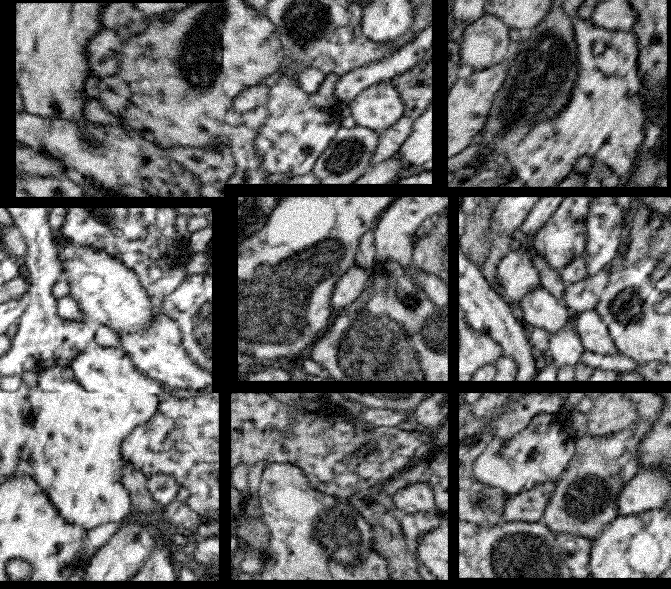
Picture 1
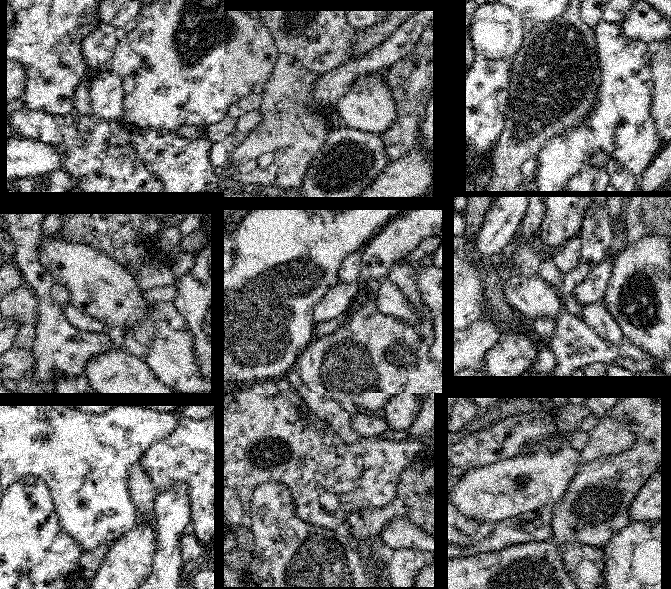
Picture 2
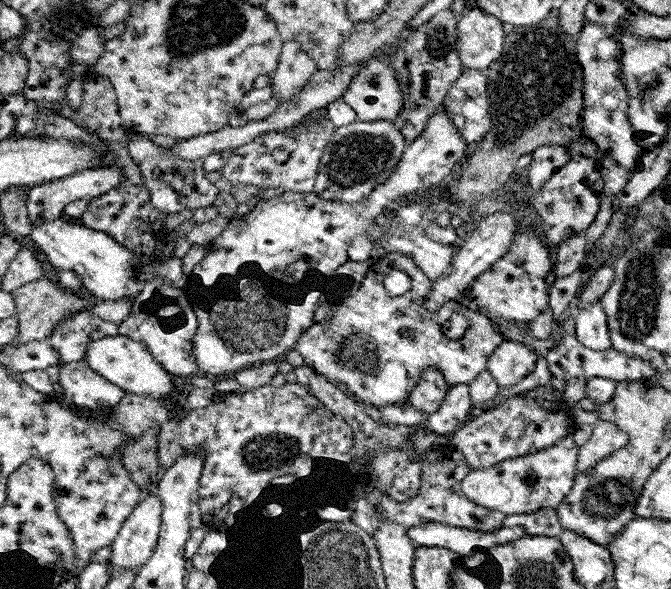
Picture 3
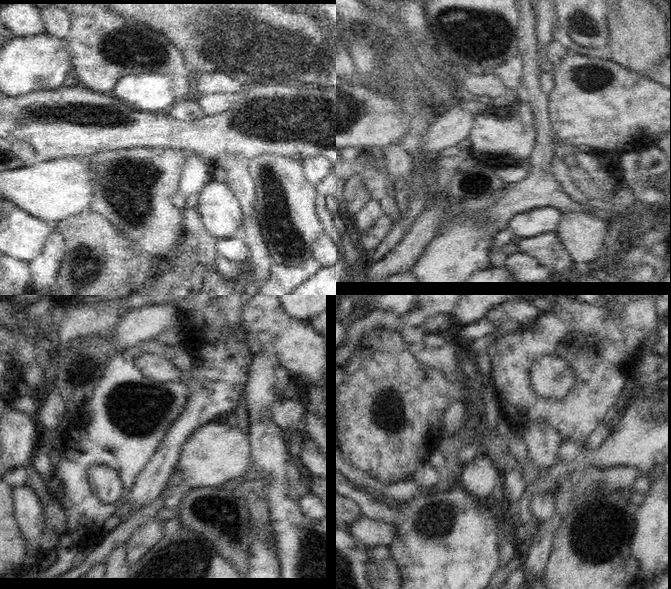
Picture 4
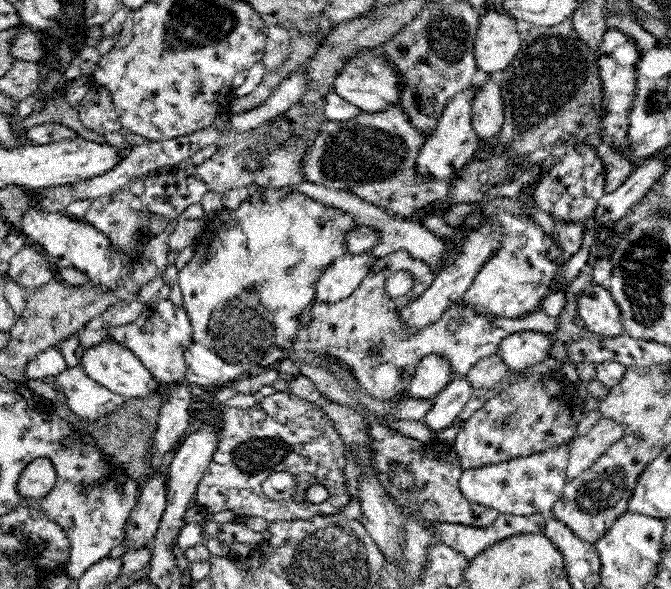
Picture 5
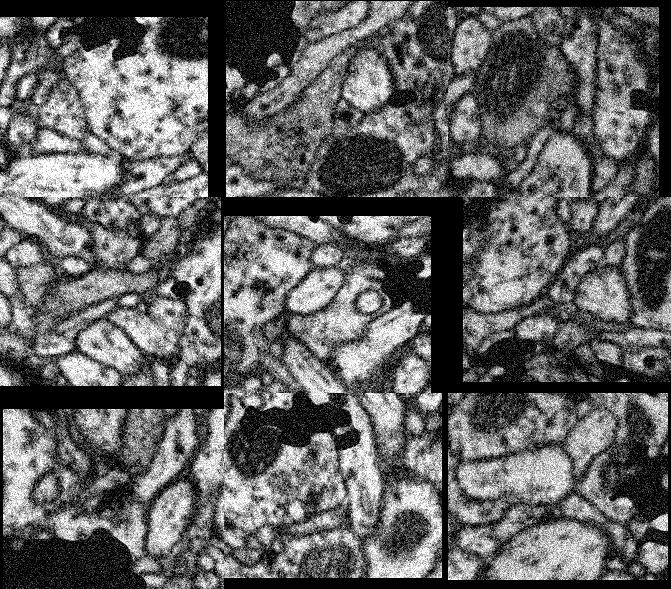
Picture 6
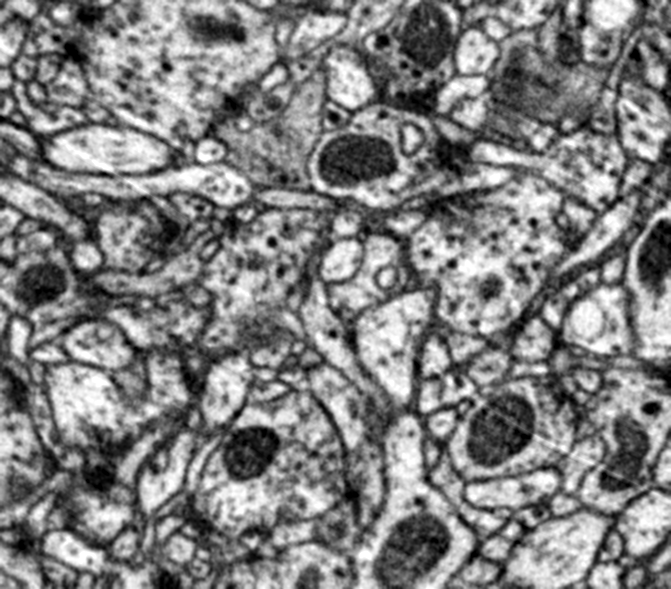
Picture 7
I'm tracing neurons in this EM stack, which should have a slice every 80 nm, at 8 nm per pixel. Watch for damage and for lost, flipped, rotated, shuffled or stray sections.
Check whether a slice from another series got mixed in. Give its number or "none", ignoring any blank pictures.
4

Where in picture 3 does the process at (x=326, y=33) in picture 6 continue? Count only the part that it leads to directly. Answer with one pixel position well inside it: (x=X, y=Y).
(x=366, y=4)

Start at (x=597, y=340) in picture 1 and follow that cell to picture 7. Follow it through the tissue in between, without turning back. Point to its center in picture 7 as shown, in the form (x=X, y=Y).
(x=599, y=322)

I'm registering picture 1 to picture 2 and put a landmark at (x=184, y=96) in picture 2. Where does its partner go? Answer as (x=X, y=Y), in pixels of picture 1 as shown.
(x=198, y=111)

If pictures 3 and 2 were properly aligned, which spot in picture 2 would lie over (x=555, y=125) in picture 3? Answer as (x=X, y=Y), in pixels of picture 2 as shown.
(x=571, y=123)

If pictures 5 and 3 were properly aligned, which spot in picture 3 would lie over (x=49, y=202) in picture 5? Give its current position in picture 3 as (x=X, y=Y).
(x=48, y=200)

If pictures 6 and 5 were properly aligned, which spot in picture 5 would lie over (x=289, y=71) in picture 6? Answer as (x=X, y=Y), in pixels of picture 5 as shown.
(x=271, y=65)

